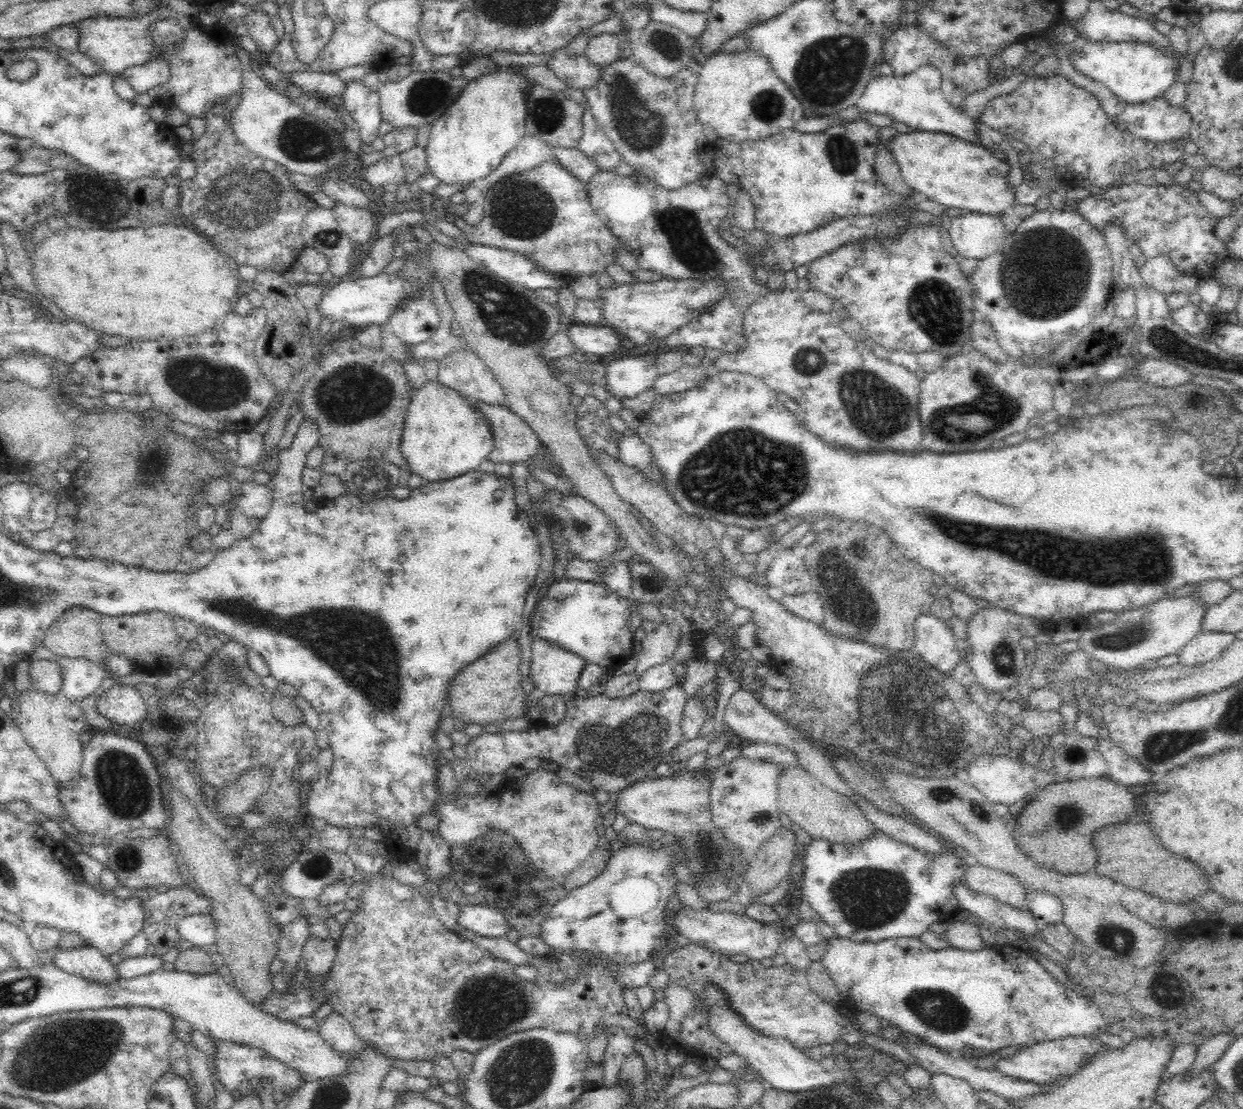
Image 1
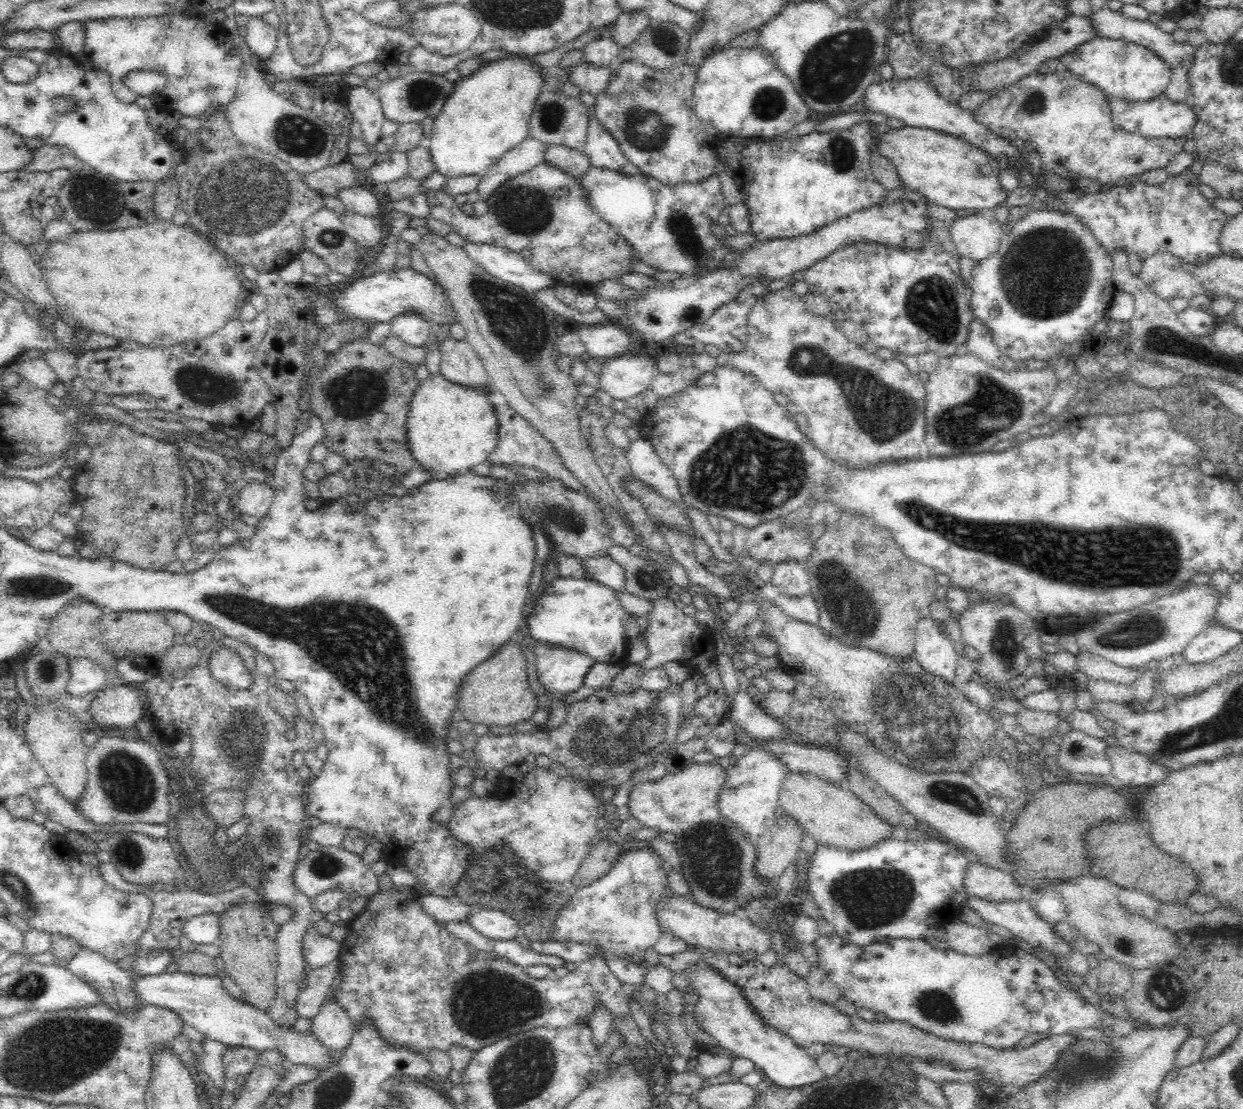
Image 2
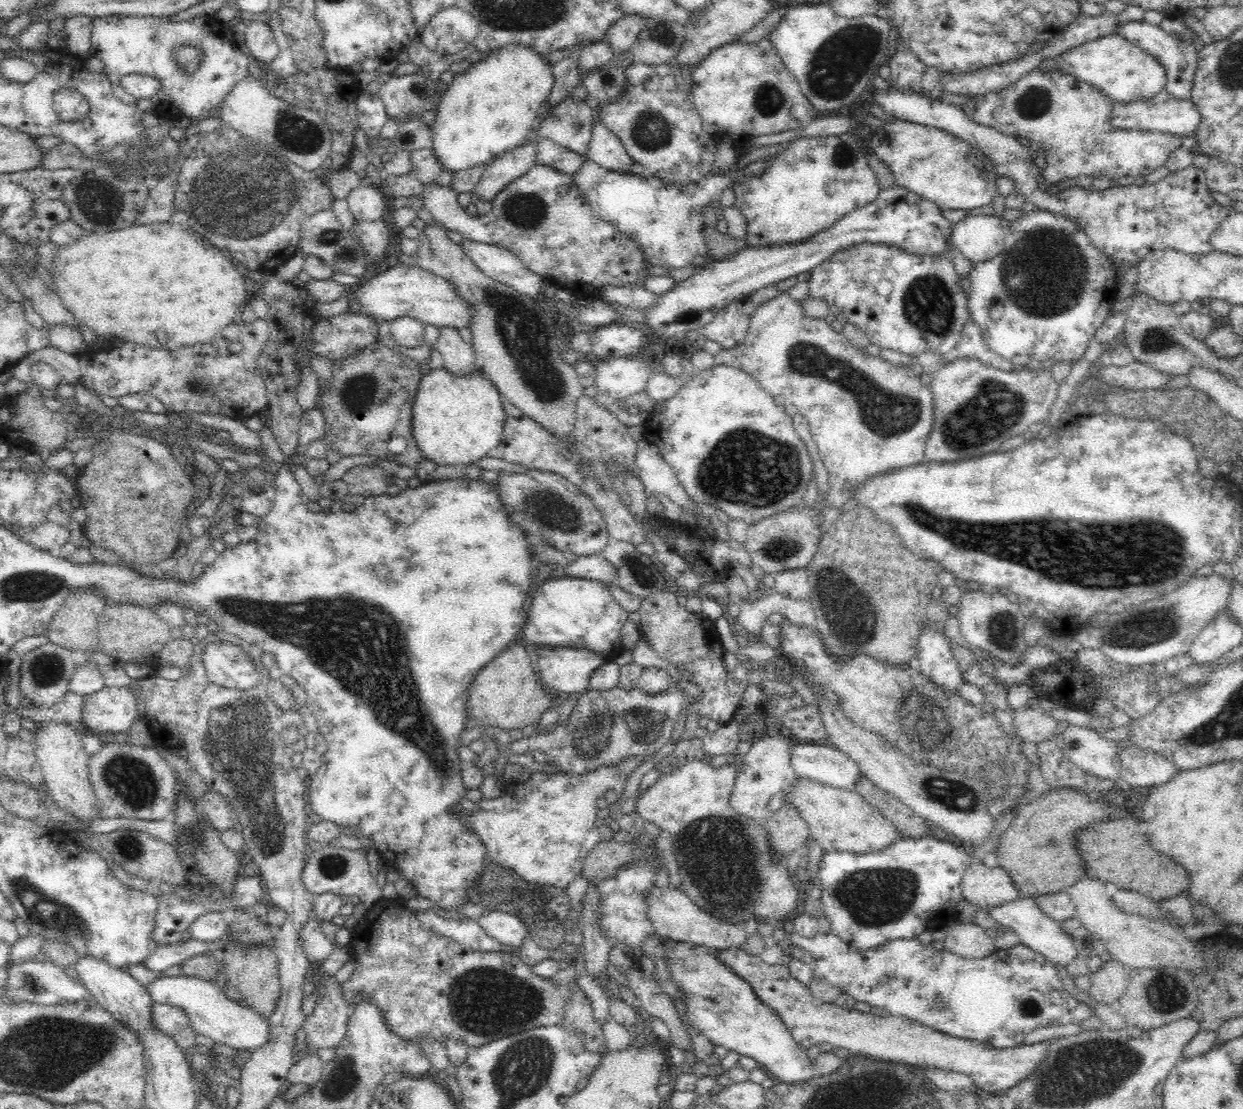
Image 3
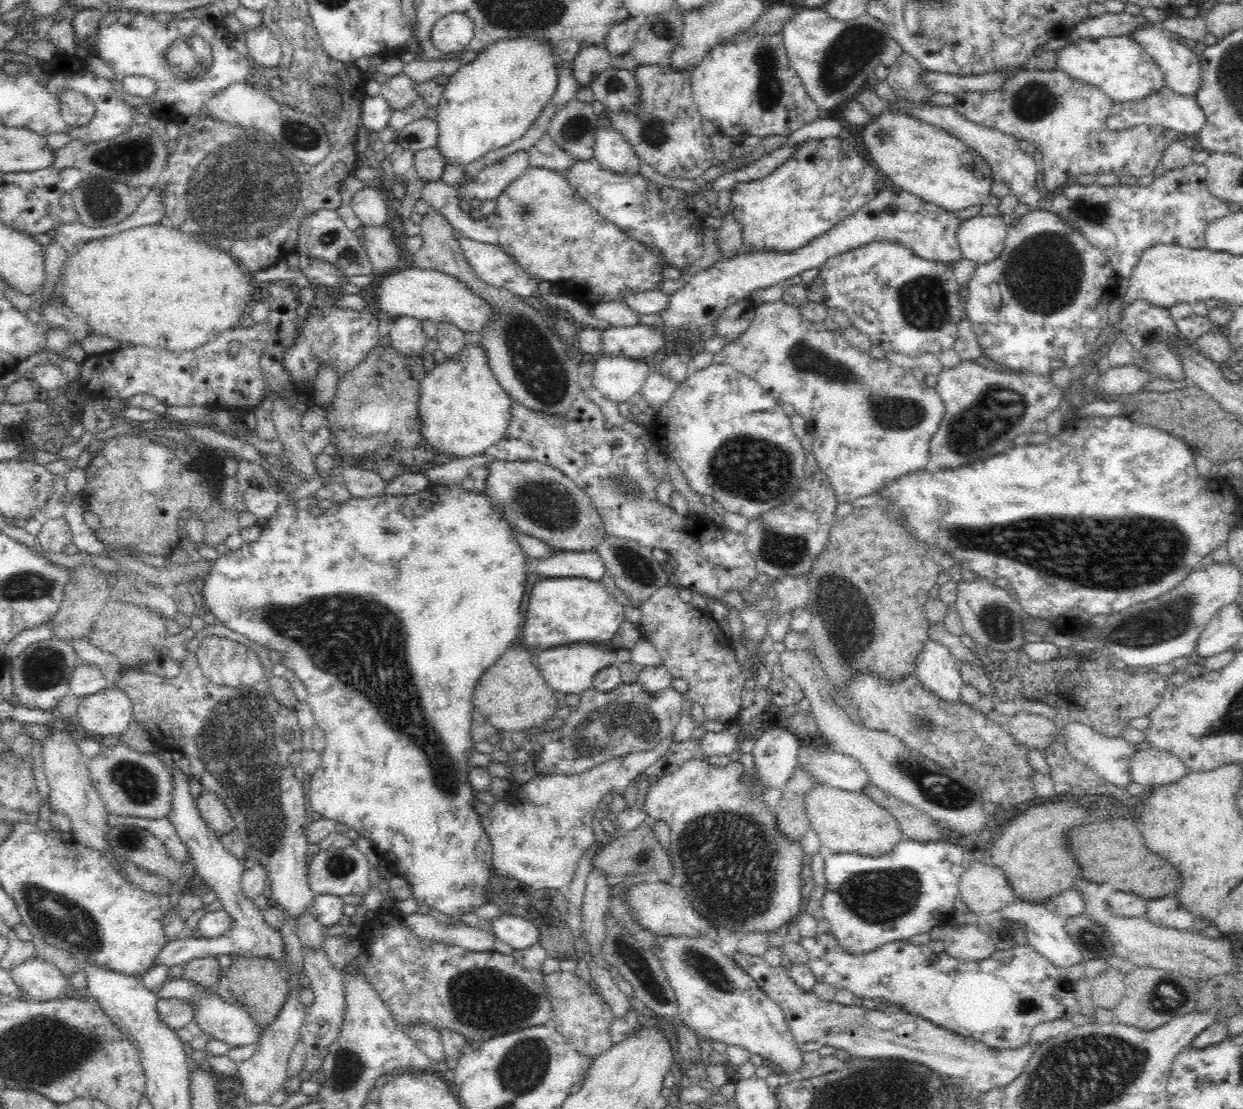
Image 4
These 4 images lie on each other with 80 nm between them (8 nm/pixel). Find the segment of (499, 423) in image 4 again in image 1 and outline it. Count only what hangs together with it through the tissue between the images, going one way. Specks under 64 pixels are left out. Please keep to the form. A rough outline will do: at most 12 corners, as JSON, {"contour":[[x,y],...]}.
{"contour":[[440,382],[413,392],[399,447],[443,481],[489,459],[492,431]]}

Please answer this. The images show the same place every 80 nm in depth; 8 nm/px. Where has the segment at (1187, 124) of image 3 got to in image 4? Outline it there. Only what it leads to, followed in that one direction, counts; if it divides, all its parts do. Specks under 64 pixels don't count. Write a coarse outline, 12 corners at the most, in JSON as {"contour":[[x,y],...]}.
{"contour":[[1166,85],[1143,100],[1114,103],[1112,133],[1140,125],[1196,136],[1205,114],[1194,95]]}

